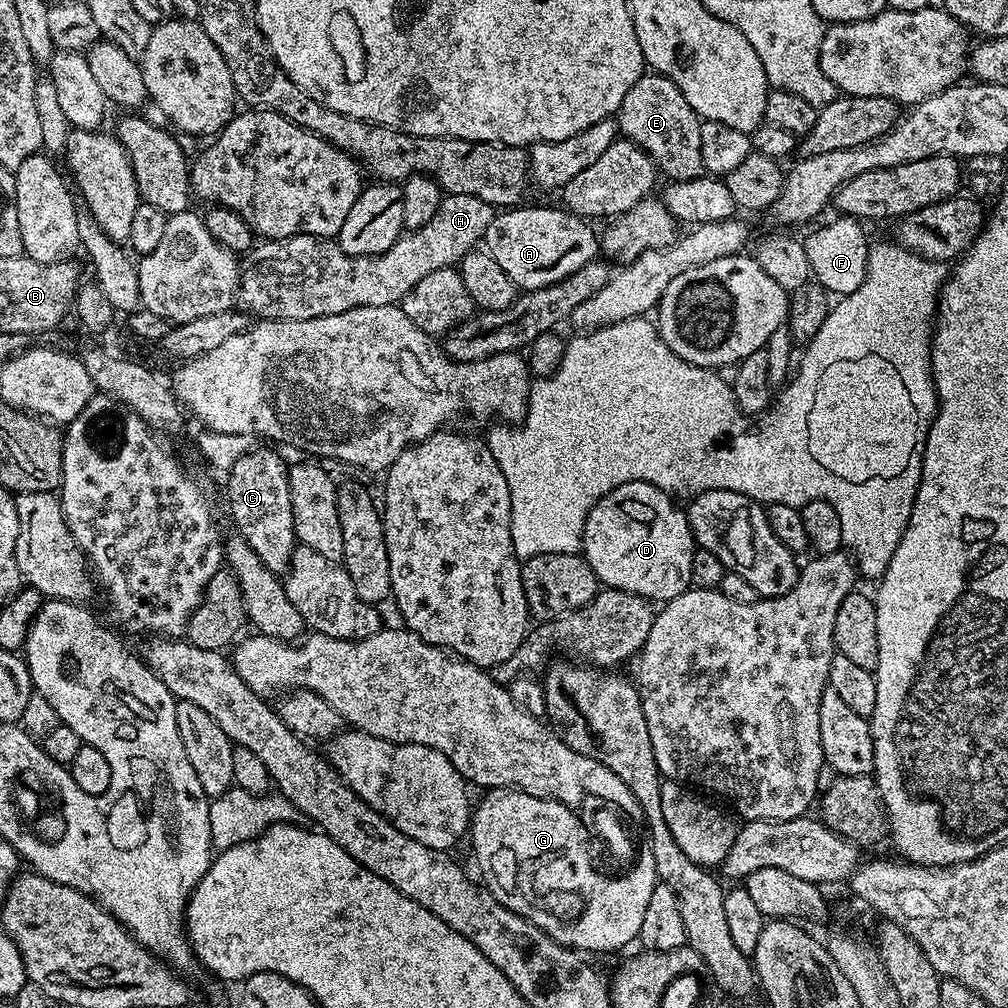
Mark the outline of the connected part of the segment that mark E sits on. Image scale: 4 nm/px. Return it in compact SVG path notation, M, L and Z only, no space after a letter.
M645 74L626 90L622 106L614 117L619 135L634 142L654 161L669 181L689 180L705 175L702 162L701 119L686 102L682 90L670 82L670 78L659 74Z

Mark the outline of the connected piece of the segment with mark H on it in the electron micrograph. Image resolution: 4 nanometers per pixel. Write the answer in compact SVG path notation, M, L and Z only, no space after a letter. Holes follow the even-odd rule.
M466 194L445 195L434 218L430 218L426 226L419 228L415 235L401 235L400 239L394 242L394 246L390 246L388 253L393 262L395 288L410 290L418 286L418 282L422 282L426 274L459 265L463 257L483 241L493 215L493 205L482 202L482 198L474 198ZM412 236L416 236L416 240Z

